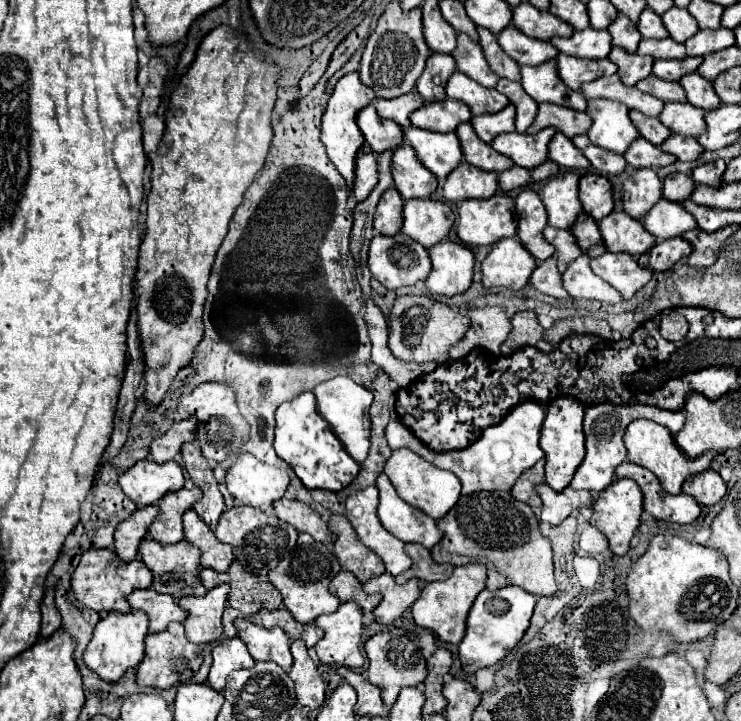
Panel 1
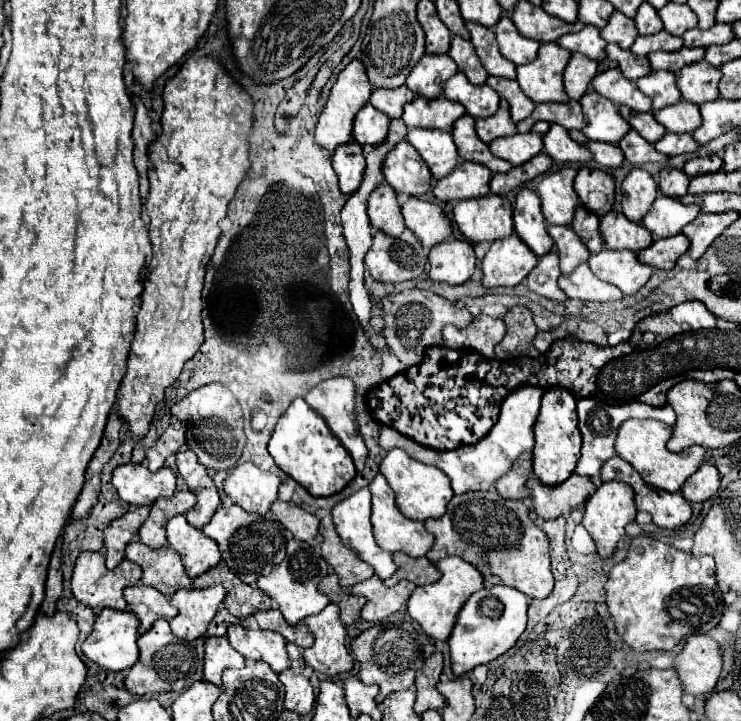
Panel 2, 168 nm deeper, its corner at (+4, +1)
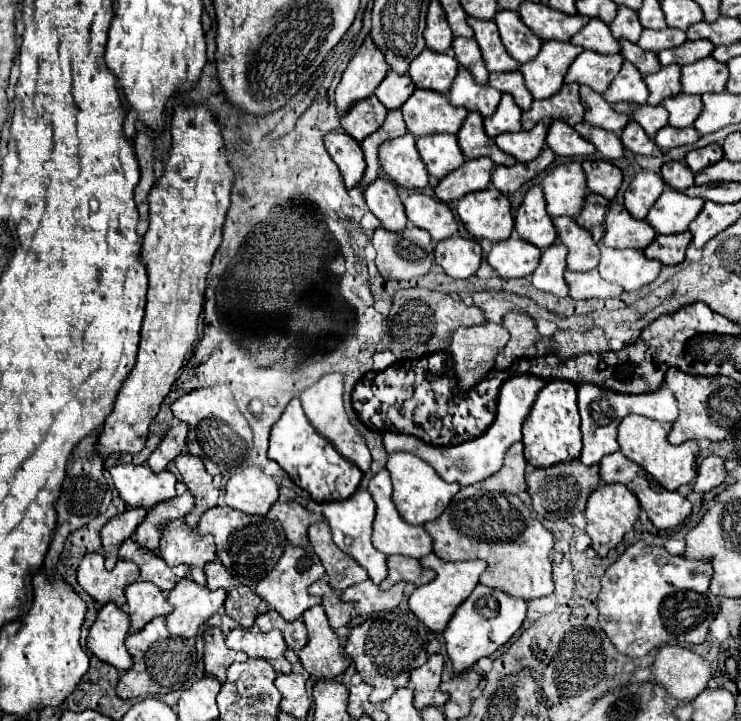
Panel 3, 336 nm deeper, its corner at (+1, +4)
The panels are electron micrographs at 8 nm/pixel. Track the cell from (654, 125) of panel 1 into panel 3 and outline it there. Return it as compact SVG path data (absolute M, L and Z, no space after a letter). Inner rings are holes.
M619 102L619 104L613 104L613 108L617 112L625 112L629 114L631 120L635 120L637 124L643 126L643 130L647 132L647 136L655 136L661 128L665 128L667 124L667 110L659 104L659 106L651 106L651 104L643 104L643 106L631 106L627 102Z

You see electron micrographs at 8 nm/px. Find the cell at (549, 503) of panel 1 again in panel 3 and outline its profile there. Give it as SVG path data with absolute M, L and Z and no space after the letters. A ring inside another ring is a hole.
M579 460L561 462L553 468L537 468L527 474L527 492L533 500L533 510L549 520L565 520L571 514L583 512L589 494L599 486L599 466L583 466Z

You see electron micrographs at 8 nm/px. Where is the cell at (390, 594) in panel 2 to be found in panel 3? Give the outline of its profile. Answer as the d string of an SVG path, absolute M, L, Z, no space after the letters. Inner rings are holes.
M365 580L361 584L353 584L349 586L341 598L347 602L357 602L355 610L359 614L371 614L371 612L383 612L383 610L391 610L397 608L401 598L403 598L403 590L405 590L407 582L399 582L395 584L391 590L381 590L377 584L373 584L371 580Z

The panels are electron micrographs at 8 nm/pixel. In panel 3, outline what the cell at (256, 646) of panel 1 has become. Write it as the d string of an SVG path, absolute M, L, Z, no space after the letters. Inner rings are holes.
M235 628L227 634L225 642L229 648L241 650L251 658L267 660L279 674L291 672L291 664L283 656L283 652L287 650L287 644L279 630L251 632L247 628Z

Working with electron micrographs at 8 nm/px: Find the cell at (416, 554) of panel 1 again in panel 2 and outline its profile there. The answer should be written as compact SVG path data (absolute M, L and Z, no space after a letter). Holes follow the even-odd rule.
M396 553L396 555L392 555L392 559L398 565L398 571L390 579L384 581L386 587L394 587L402 579L408 579L416 585L430 585L440 579L440 571L436 571L436 567L426 557L412 559L404 553Z

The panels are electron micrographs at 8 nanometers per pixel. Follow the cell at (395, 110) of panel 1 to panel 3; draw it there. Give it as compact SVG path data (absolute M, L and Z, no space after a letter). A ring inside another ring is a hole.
M389 72L385 80L377 86L375 96L381 100L381 104L387 110L395 110L405 104L405 100L413 94L413 90L415 90L415 84L411 82L409 76L395 76L393 72Z

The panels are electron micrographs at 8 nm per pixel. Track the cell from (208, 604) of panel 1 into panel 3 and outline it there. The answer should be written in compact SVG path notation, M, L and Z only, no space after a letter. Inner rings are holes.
M191 578L181 580L167 596L169 604L173 604L173 612L167 616L169 632L175 636L193 638L201 624L223 606L225 596L227 592L223 588L209 590L195 584Z

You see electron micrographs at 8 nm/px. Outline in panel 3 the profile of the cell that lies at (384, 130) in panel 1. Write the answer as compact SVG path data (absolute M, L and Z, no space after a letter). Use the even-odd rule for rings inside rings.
M369 96L369 98L357 102L341 118L341 128L347 134L351 134L357 142L361 142L363 138L367 138L375 130L379 130L379 126L385 122L385 116L387 116L387 108L383 108L383 104L375 96Z

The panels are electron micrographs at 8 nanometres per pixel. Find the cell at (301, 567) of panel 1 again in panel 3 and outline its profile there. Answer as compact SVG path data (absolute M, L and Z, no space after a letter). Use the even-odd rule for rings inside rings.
M287 546L283 556L279 558L277 566L257 584L255 592L273 608L277 610L285 620L297 620L303 616L305 610L309 610L315 604L321 604L319 596L311 596L307 590L315 580L321 580L325 576L325 568L319 562L313 548L301 548L301 546Z

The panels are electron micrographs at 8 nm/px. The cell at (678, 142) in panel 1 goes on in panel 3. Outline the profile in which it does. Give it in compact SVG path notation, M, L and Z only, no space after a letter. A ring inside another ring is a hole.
M665 126L665 128L659 130L657 136L655 136L655 142L659 144L661 150L669 150L669 148L677 148L677 146L695 144L697 140L699 140L699 134L695 132L693 126L689 126L689 128Z

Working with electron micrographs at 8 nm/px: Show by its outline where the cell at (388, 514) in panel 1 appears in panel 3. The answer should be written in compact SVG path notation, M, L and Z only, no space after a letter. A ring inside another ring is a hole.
M383 468L379 470L371 480L369 480L369 492L377 504L377 514L375 514L375 522L373 522L373 546L391 556L391 554L403 554L403 556L409 556L409 558L423 558L427 554L431 554L433 550L433 540L431 536L425 532L423 526L415 526L415 524L409 524L405 522L395 504L393 504L393 496L391 496L391 478L389 478L389 472Z

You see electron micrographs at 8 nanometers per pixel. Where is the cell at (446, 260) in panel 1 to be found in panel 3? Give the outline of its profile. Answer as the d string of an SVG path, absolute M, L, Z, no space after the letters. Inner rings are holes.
M451 236L435 246L435 262L451 278L469 278L475 274L483 258L481 246L463 236Z

